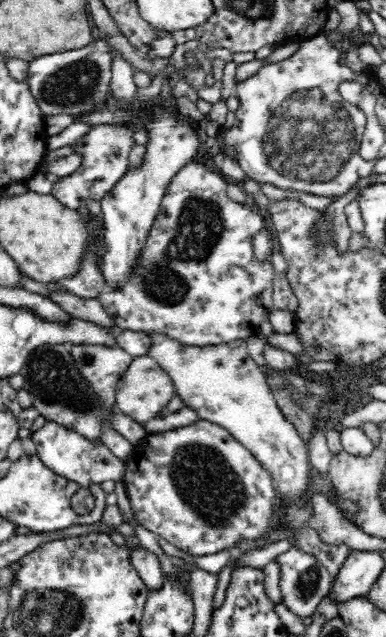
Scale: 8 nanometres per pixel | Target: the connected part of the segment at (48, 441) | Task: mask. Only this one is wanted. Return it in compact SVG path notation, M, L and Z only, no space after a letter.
M47 421L43 428L32 433L31 438L36 445L36 455L50 470L85 488L91 484L101 485L108 480L120 482L125 475L125 460L112 454L101 440L91 443L85 437L81 437L81 434L67 429L57 422Z

